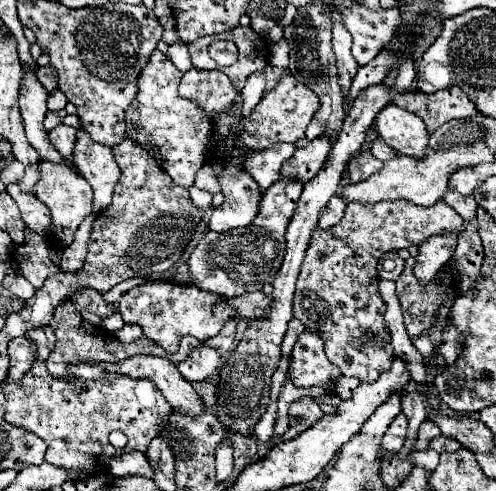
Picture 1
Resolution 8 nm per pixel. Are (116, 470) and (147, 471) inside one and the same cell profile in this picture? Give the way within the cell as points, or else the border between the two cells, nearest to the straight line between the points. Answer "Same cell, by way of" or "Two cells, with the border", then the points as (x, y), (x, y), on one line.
Same cell, by way of (134, 464)

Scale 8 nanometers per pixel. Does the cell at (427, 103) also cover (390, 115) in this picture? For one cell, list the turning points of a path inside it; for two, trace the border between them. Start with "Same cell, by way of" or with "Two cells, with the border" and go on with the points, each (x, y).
Two cells, with the border (394, 103), (399, 108), (403, 108), (403, 110), (412, 112), (419, 116), (419, 118), (422, 118), (430, 135)

